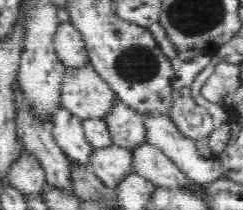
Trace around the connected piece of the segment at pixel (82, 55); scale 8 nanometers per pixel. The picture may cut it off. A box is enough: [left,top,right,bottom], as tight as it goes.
[53,22,88,65]

